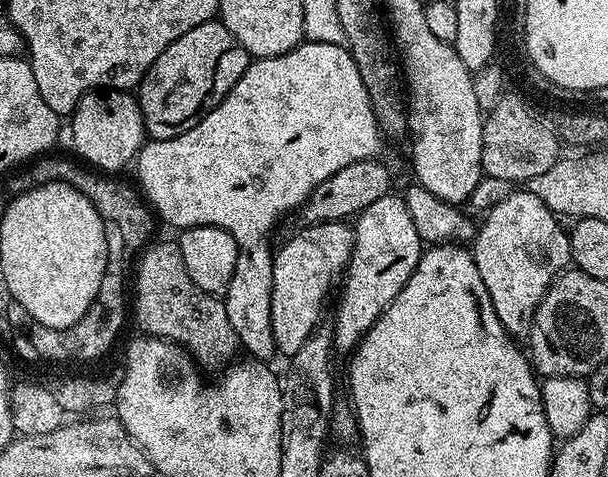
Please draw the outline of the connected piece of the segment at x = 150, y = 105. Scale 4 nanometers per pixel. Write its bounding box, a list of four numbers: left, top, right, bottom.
[136,19,251,140]

